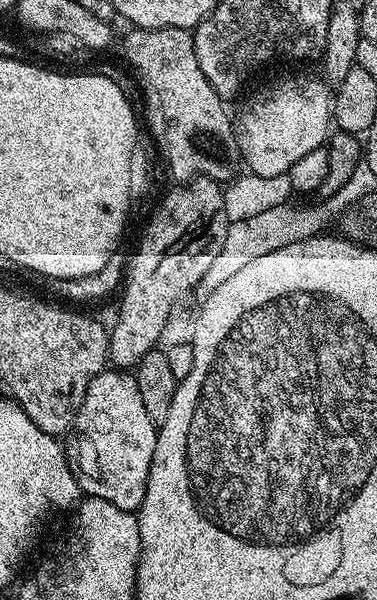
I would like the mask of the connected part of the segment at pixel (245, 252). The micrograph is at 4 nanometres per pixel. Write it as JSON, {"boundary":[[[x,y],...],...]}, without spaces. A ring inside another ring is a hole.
{"boundary":[[[291,202],[278,205],[278,209],[265,209],[263,213],[257,213],[255,217],[246,217],[243,221],[234,221],[228,224],[226,229],[226,241],[222,241],[222,249],[218,252],[218,257],[214,257],[210,269],[206,269],[206,277],[196,287],[195,298],[202,301],[218,285],[223,285],[226,277],[231,277],[234,273],[244,268],[254,257],[262,257],[266,253],[274,253],[274,249],[282,249],[291,243],[297,243],[303,239],[310,239],[314,235],[319,235],[325,230],[328,219],[324,215],[300,215],[296,207],[292,207]]]}

